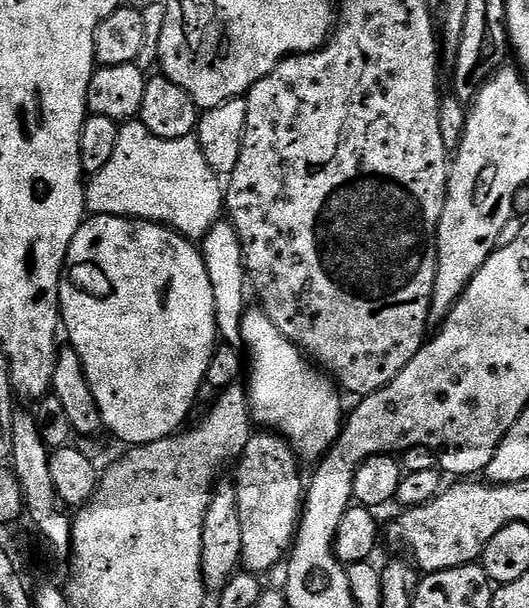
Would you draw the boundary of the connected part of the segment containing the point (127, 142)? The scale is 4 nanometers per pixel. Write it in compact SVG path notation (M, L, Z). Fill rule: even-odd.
M124 122L110 162L87 181L84 202L87 211L97 216L126 216L167 224L187 240L200 242L226 208L226 192L220 180L206 162L195 135L158 138L144 124Z

